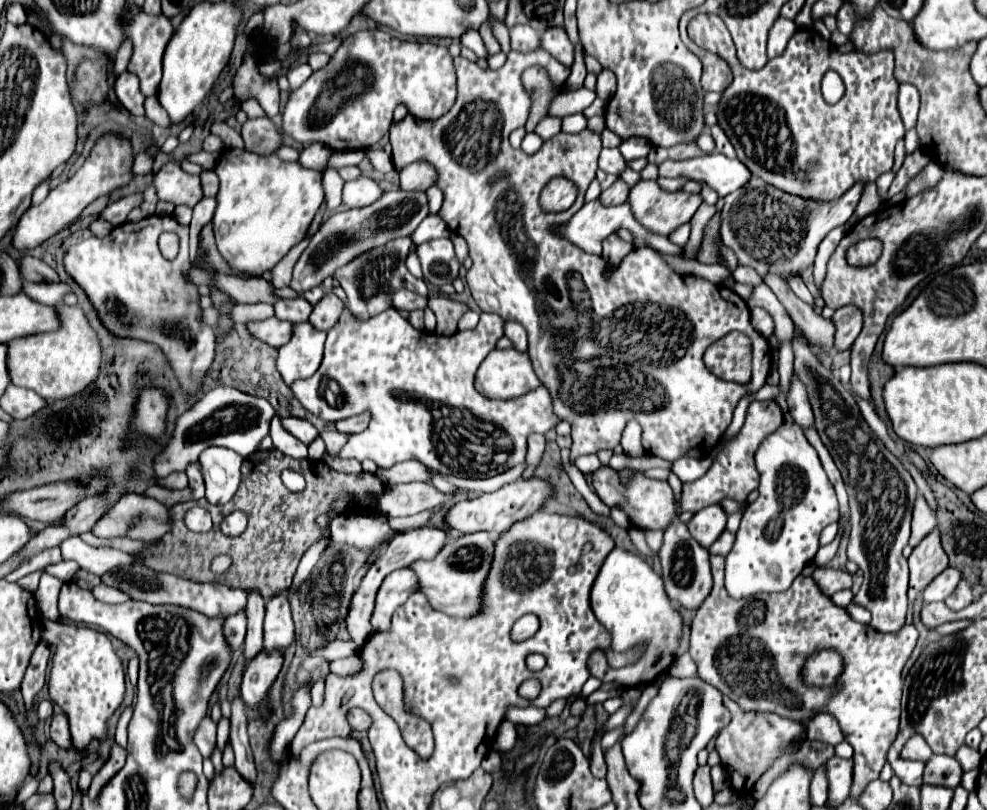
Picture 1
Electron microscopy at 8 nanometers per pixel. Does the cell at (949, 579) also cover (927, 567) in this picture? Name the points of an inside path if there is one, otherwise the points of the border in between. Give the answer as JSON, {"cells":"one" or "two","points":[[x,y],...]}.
{"cells":"two","points":[[920,598],[924,588],[949,567]]}

